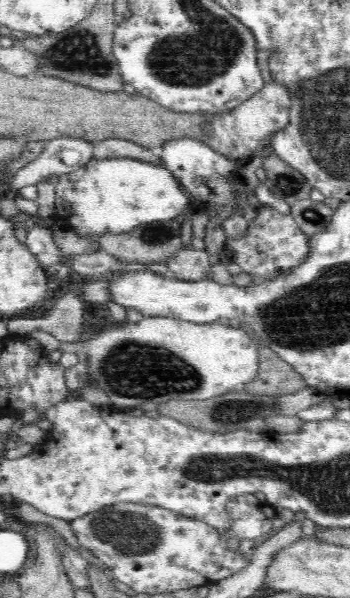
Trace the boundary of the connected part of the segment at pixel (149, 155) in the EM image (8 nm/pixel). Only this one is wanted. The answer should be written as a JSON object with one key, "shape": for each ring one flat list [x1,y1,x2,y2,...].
{"shape":[[104,139,95,143,92,158,136,158,144,162,158,164,161,161,161,147,148,148,126,139]]}

